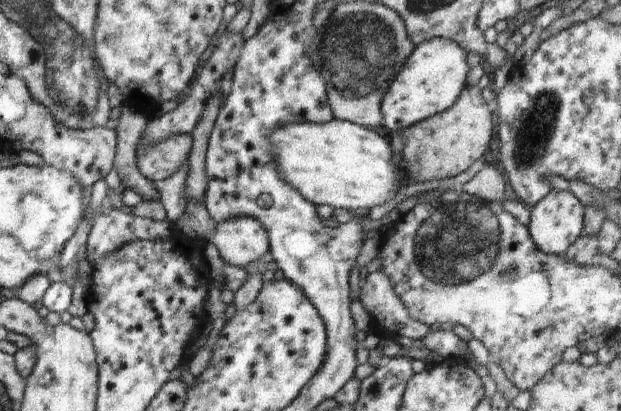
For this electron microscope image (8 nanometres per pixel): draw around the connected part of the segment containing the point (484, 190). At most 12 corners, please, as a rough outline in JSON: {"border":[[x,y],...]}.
{"border":[[484,167],[463,191],[486,202],[502,202],[506,182],[500,168]]}

